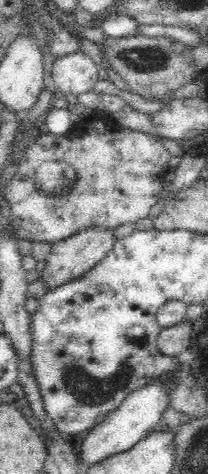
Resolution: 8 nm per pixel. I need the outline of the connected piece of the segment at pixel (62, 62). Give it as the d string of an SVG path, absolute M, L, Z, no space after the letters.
M80 51L57 58L52 65L51 77L57 90L76 96L92 91L100 80L96 62Z

